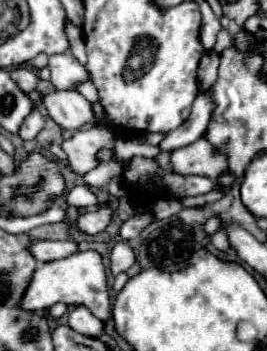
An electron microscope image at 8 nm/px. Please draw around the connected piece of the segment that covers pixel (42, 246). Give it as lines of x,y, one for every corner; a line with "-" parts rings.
69,239
67,241
37,241
29,245
29,251
39,263
47,263
47,261
55,261
55,259
73,255
77,251
77,245

